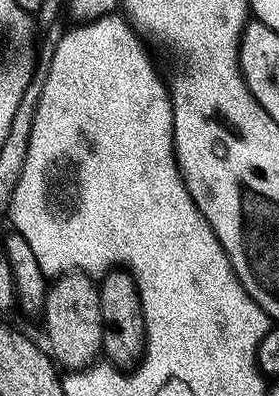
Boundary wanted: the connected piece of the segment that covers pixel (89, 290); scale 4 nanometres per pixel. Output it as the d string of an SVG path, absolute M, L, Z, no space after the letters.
M75 271L61 276L55 283L56 286L53 284L47 290L42 308L48 341L52 344L51 356L65 370L86 369L101 356L104 347L104 320L97 282L91 276Z

